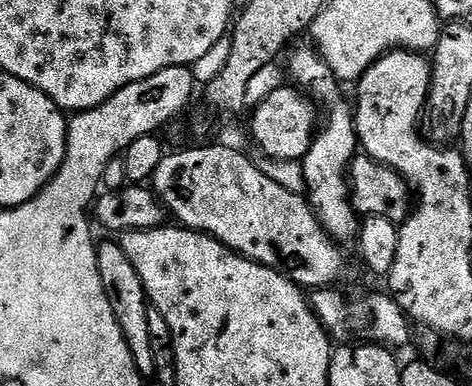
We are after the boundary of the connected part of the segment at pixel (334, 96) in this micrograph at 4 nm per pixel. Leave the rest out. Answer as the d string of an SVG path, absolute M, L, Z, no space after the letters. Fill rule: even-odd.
M310 45L290 51L291 59L285 65L290 81L304 94L310 96L320 107L327 109L327 119L322 119L309 152L301 159L305 184L305 197L319 215L319 222L327 233L340 244L354 243L359 237L360 215L351 206L349 171L351 161L360 149L359 133L355 130L355 112L352 103L343 95L344 87L333 76L329 64ZM292 78L292 79L291 79ZM343 89L343 90L342 90ZM323 105L323 106L322 106Z

